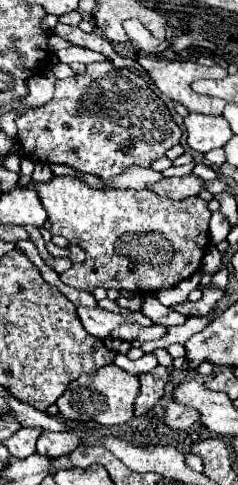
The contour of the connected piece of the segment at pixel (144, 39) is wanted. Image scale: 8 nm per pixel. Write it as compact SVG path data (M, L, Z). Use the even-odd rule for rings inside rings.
M125 21L125 31L127 31L127 37L147 55L157 55L161 51L165 51L169 47L167 41L159 41L155 39L145 27L143 23L139 21Z

